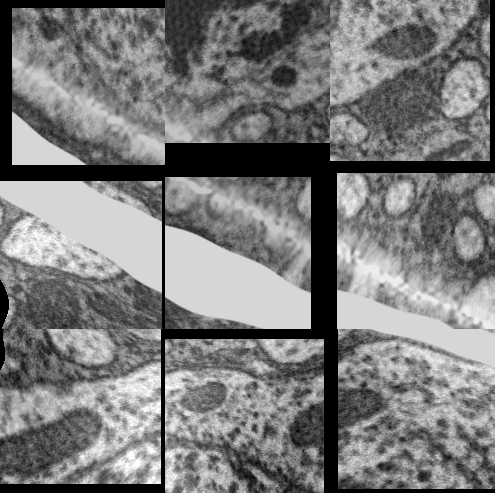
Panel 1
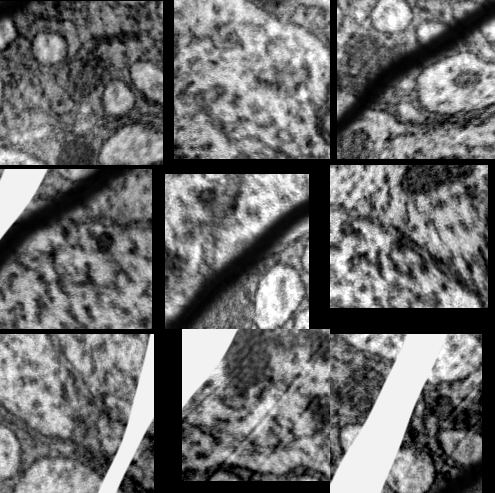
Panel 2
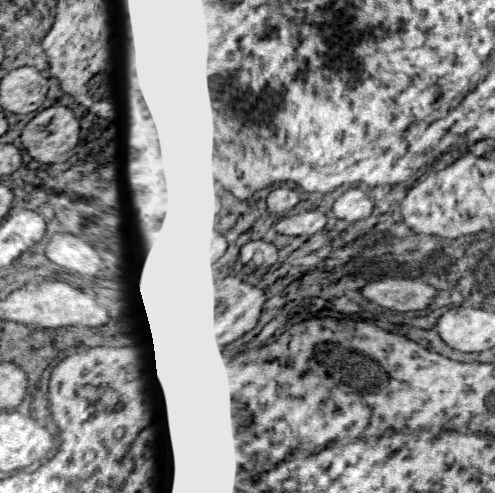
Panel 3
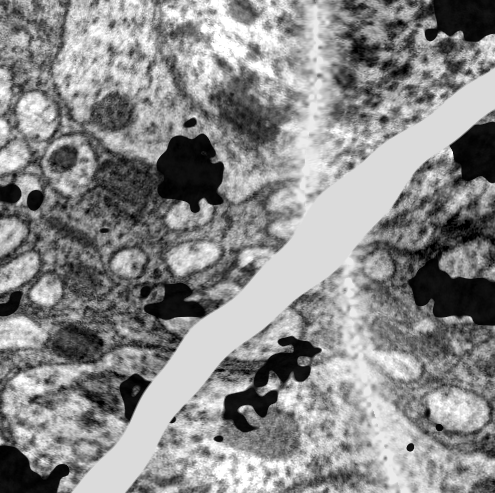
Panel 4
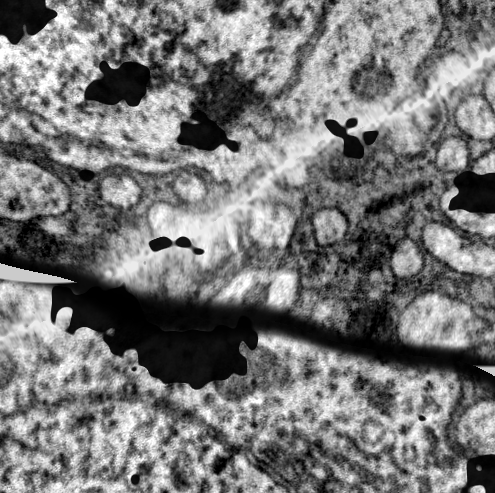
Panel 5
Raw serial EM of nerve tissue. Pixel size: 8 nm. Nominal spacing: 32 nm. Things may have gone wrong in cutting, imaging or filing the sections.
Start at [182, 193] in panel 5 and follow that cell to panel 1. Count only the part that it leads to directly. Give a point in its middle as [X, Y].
[252, 126]

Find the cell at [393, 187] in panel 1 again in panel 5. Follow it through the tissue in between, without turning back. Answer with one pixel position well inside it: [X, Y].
[330, 227]

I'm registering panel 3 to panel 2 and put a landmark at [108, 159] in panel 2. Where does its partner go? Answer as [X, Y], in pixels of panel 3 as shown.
[94, 319]

